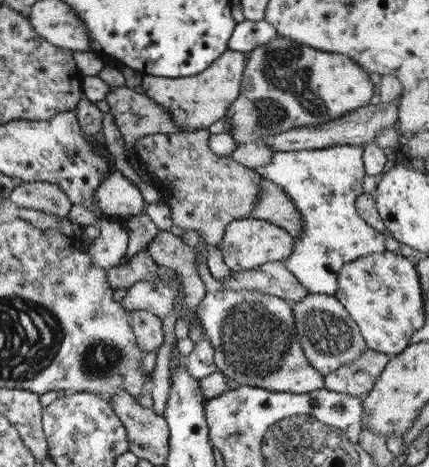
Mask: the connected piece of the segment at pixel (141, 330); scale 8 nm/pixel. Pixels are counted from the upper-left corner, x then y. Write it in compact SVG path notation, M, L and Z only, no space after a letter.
M144 309L133 310L128 315L141 349L145 354L157 352L164 340L162 319Z

